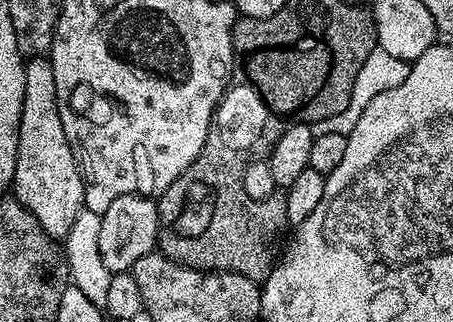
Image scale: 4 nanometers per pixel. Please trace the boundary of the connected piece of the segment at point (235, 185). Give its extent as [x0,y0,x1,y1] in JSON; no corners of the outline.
[157,103,291,285]

